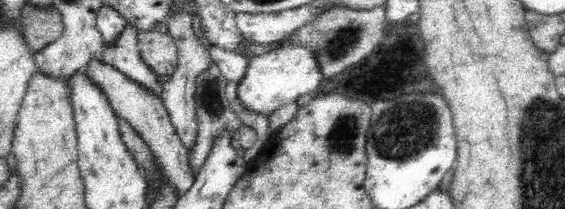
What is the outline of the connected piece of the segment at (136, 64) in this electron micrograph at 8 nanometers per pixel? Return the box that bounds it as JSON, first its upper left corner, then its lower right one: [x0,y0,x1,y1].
[97,20,163,98]

